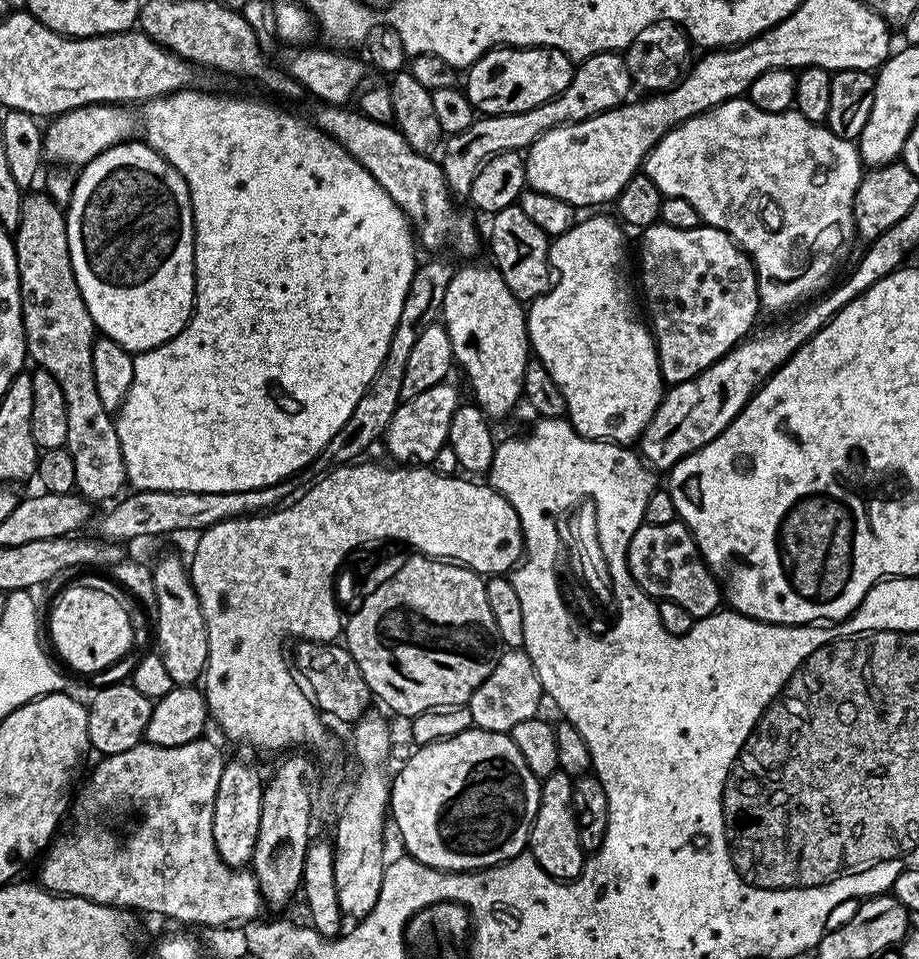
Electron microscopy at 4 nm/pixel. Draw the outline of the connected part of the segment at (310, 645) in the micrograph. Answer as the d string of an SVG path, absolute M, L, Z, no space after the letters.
M296 640L293 645L290 648L291 667L302 681L304 691L311 696L312 703L325 717L333 716L352 726L369 715L371 708L368 707L374 704L372 691L366 686L366 678L362 678L362 670L358 670L358 662L354 662L343 643Z

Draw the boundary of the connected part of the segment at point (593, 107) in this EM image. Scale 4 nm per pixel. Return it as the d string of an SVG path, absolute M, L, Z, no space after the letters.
M619 51L599 52L579 61L570 78L570 86L566 86L566 90L562 90L562 94L553 100L542 102L542 106L534 106L534 110L522 110L518 114L481 115L466 130L447 137L442 167L449 188L457 197L467 198L478 170L487 160L503 152L523 153L548 130L563 124L582 122L586 118L594 118L599 112L620 107L629 99L628 86L630 77L625 57Z

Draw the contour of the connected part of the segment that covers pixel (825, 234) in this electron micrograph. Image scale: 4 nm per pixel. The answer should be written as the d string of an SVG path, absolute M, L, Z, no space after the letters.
M747 98L727 100L725 104L711 108L709 112L691 116L683 124L670 129L648 151L648 157L644 159L642 165L642 172L643 175L650 177L654 186L658 186L661 197L686 198L686 202L690 202L690 206L694 206L694 210L698 210L701 221L707 227L722 230L752 257L752 262L756 265L756 285L760 303L765 309L788 308L791 304L798 303L799 300L807 301L809 298L823 293L837 279L836 271L839 270L840 263L847 258L848 247L851 246L852 240L854 241L856 223L852 217L852 211L854 210L854 194L858 190L862 175L860 149L853 141L834 134L824 124L815 124L802 118L802 114L795 110L767 112L758 110L758 106L754 106L752 101Z

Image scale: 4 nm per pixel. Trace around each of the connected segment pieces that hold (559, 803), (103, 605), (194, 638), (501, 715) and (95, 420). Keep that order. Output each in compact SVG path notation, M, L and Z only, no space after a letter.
M557 771L550 774L540 785L540 801L538 802L538 814L532 823L532 829L528 835L527 851L538 862L546 874L550 874L553 881L569 882L580 877L580 872L584 869L586 854L578 842L578 822L574 814L574 780L573 777L566 775L565 772Z
M76 584L68 588L56 600L52 617L46 620L46 628L52 631L55 655L65 660L76 672L100 672L120 660L133 647L130 618L110 591L91 588L88 584Z
M164 556L161 558L157 564L154 564L152 568L152 577L154 578L154 594L156 595L156 611L154 613L154 640L156 640L160 645L158 645L158 651L162 662L166 662L166 670L170 673L170 678L172 679L173 685L176 686L192 686L197 683L203 677L204 667L208 664L208 635L206 634L206 622L204 621L204 615L202 614L202 606L200 605L200 599L198 594L194 590L192 585L192 577L190 575L189 569L176 556Z
M501 651L498 666L494 666L490 678L486 678L482 686L478 686L466 705L472 715L473 725L487 732L511 733L518 722L526 722L541 711L540 684L542 688L542 678L534 670L532 659L524 651Z
M33 190L25 195L22 218L18 222L18 230L14 233L20 275L20 309L24 319L24 346L36 368L46 370L46 374L54 374L54 379L62 390L62 398L66 398L66 447L74 458L75 491L89 502L112 502L125 491L128 475L113 413L102 406L101 399L98 398L97 384L94 383L92 347L98 339L98 329L90 318L90 310L86 310L82 290L78 290L78 282L74 278L74 266L70 262L70 246L66 234L67 225L65 209L61 205L59 208L44 190Z

